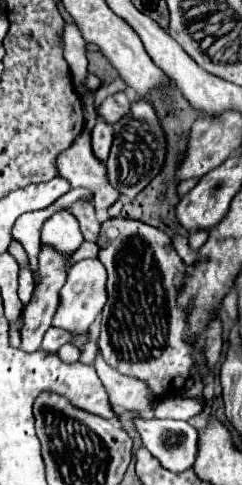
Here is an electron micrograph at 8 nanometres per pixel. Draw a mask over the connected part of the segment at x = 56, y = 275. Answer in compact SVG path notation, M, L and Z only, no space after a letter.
M41 244L39 256L37 256L37 272L35 272L37 286L33 290L31 302L23 308L23 314L21 314L23 316L21 350L35 352L41 346L41 340L43 340L45 332L51 328L55 310L59 306L59 290L65 284L65 278L67 278L67 272L69 272L69 260L71 260L71 254L63 254L63 252L59 252L57 248L53 248L49 244Z

